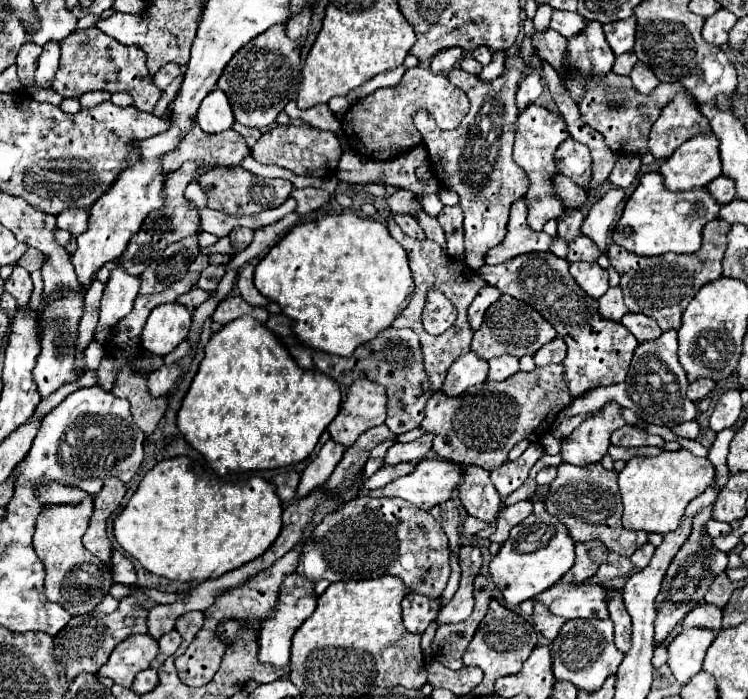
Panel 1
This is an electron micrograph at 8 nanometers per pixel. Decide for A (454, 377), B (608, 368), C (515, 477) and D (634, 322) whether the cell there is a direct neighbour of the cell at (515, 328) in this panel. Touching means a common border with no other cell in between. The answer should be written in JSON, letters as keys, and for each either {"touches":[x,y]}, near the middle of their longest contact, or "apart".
{"A":{"touches":[478,355]},"B":{"touches":[533,308]},"C":"apart","D":"apart"}

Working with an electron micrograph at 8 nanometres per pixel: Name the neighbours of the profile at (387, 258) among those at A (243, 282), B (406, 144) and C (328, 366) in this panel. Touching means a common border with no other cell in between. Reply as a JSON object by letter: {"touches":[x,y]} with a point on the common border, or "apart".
{"A":{"touches":[257,288]},"B":"apart","C":{"touches":[355,349]}}

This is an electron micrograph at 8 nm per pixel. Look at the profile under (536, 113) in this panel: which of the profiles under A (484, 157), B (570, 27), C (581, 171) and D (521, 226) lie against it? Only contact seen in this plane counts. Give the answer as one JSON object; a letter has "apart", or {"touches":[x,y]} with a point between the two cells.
{"A":{"touches":[513,157]},"B":"apart","C":{"touches":[554,155]},"D":{"touches":[526,217]}}

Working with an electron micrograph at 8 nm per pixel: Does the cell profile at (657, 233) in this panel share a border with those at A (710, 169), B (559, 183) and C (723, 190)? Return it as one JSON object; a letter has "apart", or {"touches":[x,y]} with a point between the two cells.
{"A":{"touches":[677,191]},"B":"apart","C":{"touches":[712,197]}}

